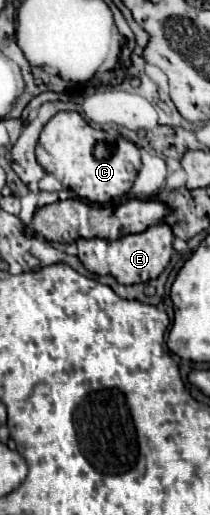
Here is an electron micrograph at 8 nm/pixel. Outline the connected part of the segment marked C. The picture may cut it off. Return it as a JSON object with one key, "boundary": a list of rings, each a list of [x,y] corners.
{"boundary":[[[75,111],[57,113],[41,131],[37,143],[39,165],[55,175],[63,187],[75,191],[81,199],[91,203],[109,203],[131,191],[135,173],[141,167],[141,153],[135,143],[121,135],[97,131]]]}

